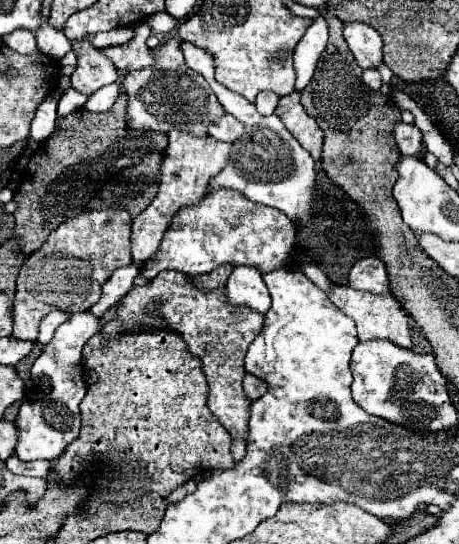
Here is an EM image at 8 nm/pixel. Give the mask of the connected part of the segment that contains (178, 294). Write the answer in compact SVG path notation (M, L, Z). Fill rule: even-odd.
M162 271L154 281L148 281L146 285L136 285L132 287L124 297L122 303L118 305L116 317L102 327L102 341L112 341L118 333L142 333L148 329L172 329L180 333L186 341L188 351L202 361L202 371L208 381L208 407L216 415L216 419L226 427L226 431L232 437L242 437L248 439L248 417L250 417L250 401L244 395L242 389L242 379L246 375L244 371L244 357L250 347L250 343L256 339L256 335L264 327L264 315L258 311L250 311L248 307L242 305L230 305L226 297L226 287L208 291L208 289L198 289L188 275L176 273L176 271ZM158 305L158 313L150 313L150 309Z

